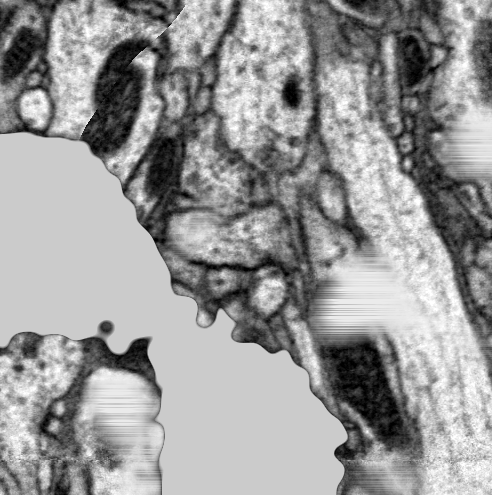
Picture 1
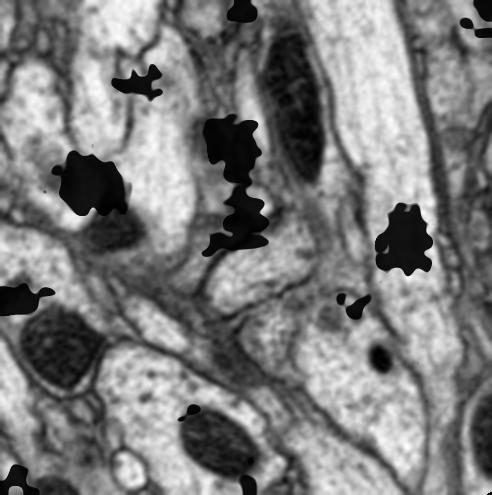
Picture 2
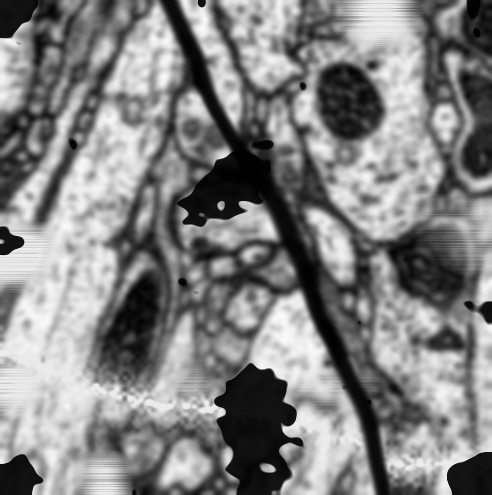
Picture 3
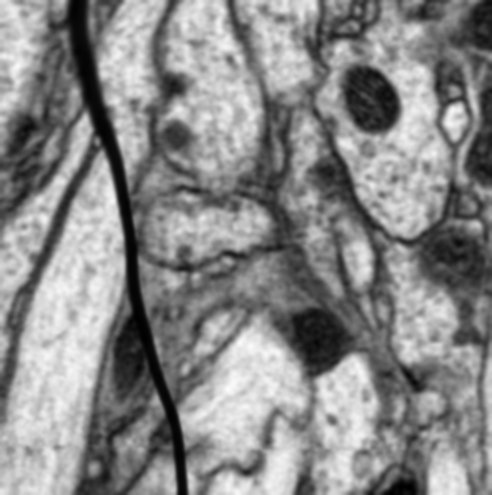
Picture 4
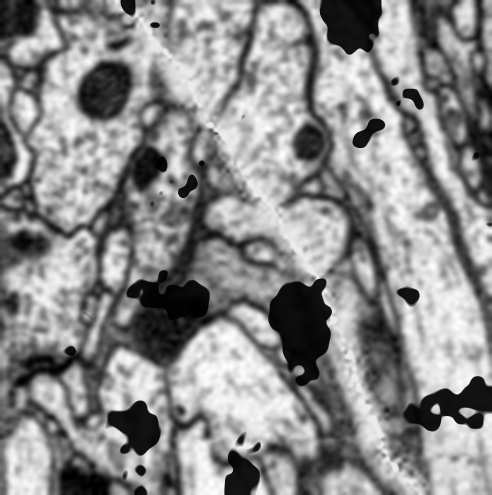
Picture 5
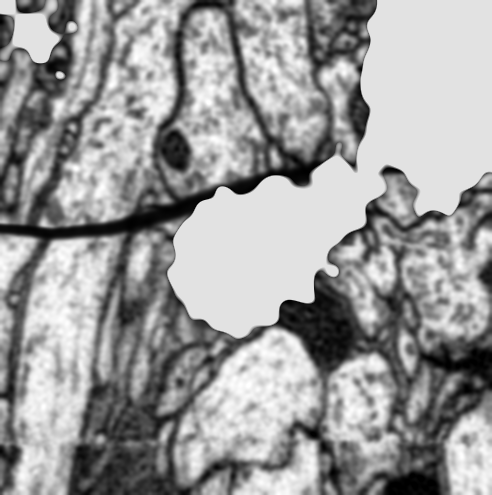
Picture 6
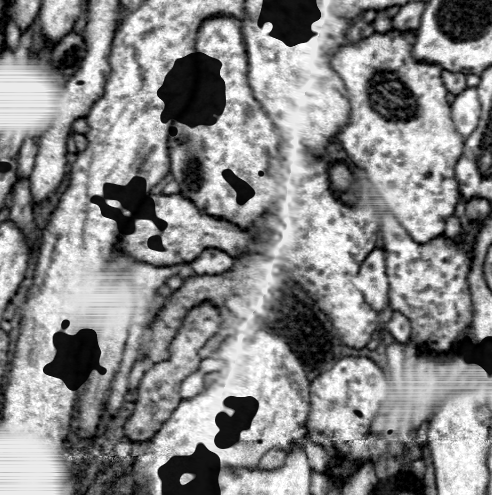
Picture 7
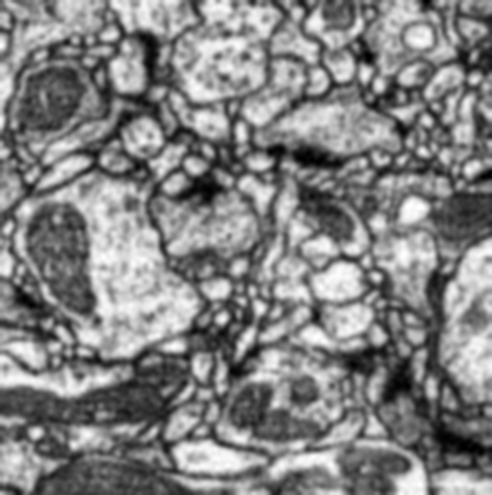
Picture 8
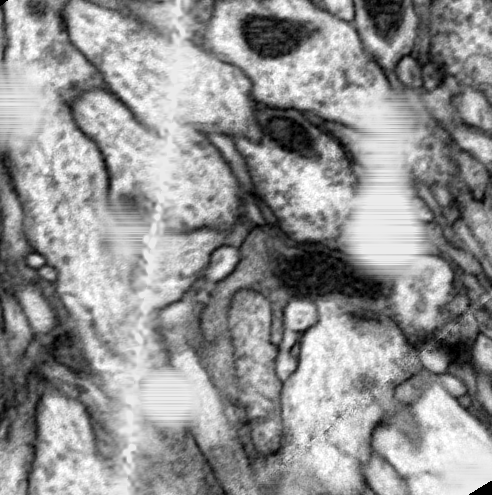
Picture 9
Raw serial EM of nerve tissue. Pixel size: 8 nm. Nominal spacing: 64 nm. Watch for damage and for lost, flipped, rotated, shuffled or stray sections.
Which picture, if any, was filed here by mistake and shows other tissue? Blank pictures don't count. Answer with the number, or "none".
8

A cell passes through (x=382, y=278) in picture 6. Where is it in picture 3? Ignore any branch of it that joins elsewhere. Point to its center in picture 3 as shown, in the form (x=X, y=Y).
(x=336, y=252)

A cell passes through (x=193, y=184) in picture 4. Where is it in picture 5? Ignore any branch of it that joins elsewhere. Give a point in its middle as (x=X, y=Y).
(x=312, y=187)

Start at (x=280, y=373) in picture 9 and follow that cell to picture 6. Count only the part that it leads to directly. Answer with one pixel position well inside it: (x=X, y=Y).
(x=202, y=376)

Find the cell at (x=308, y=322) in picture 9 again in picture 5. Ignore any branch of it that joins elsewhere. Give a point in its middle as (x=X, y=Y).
(x=255, y=323)

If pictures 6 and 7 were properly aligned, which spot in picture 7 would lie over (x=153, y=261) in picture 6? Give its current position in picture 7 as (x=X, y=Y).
(x=140, y=288)

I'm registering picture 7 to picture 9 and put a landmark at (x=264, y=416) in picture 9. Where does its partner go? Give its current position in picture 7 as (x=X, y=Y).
(x=145, y=407)

